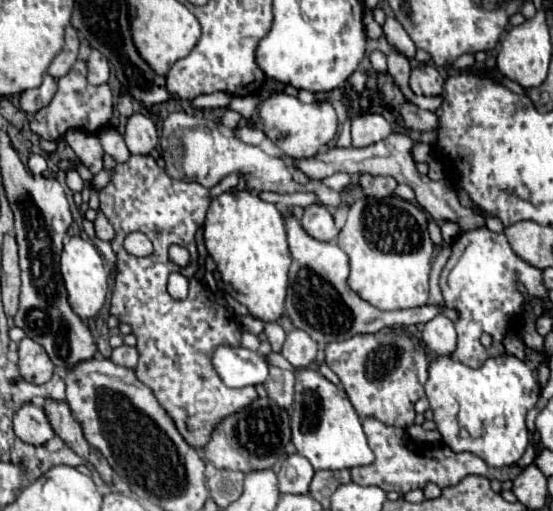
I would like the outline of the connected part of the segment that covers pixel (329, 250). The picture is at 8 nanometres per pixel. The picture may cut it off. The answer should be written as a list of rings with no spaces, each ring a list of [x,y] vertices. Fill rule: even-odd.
[[[283,213],[285,229],[289,233],[289,249],[293,263],[289,269],[289,291],[287,291],[287,317],[297,329],[307,331],[317,343],[325,345],[331,341],[345,341],[357,333],[375,333],[391,325],[417,325],[425,319],[433,319],[443,313],[441,305],[423,305],[405,311],[381,311],[367,301],[363,301],[349,285],[349,259],[335,245],[313,239],[301,225],[301,221],[291,213]]]

